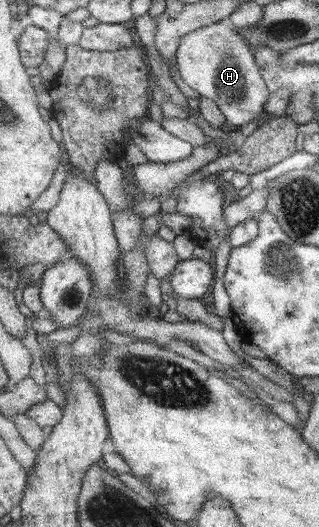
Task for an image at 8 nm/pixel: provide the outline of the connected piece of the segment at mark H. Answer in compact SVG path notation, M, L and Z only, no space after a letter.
M227 20L200 28L185 37L176 58L182 80L200 96L212 99L230 124L246 126L258 119L270 98L257 57L244 35Z

